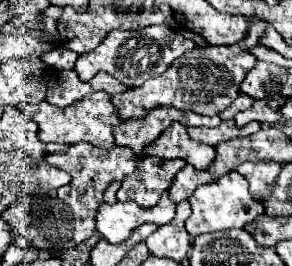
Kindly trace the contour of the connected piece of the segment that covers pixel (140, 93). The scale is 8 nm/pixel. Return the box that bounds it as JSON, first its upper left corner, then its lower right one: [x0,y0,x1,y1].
[111,19,267,121]

